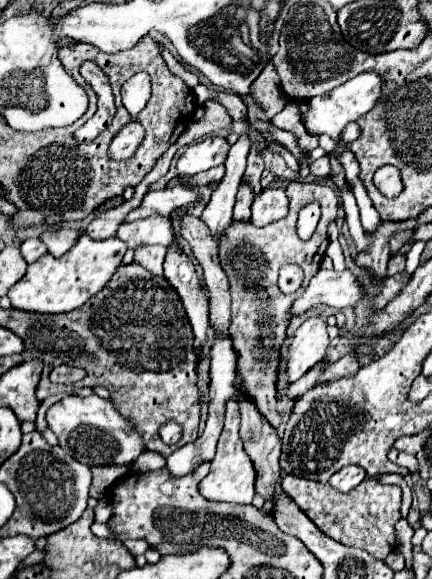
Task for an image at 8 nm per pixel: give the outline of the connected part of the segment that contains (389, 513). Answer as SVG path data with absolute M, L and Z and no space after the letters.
M286 475L282 479L282 489L330 539L348 547L364 549L376 559L386 559L386 555L396 549L394 525L400 519L400 497L402 497L398 485L382 485L378 479L370 477L364 479L350 493L340 493L328 483Z

